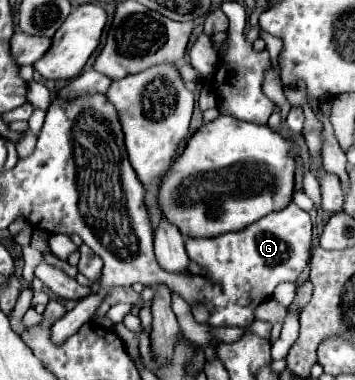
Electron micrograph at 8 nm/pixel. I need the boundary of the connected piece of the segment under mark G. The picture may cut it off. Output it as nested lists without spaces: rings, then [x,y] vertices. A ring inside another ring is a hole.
[[[291,201],[285,209],[273,211],[241,231],[231,231],[213,239],[187,239],[185,247],[189,259],[205,267],[207,279],[219,283],[223,289],[221,301],[209,307],[209,325],[249,327],[255,319],[255,307],[273,293],[275,285],[283,281],[299,281],[309,261],[311,235],[313,225],[309,213]]]

